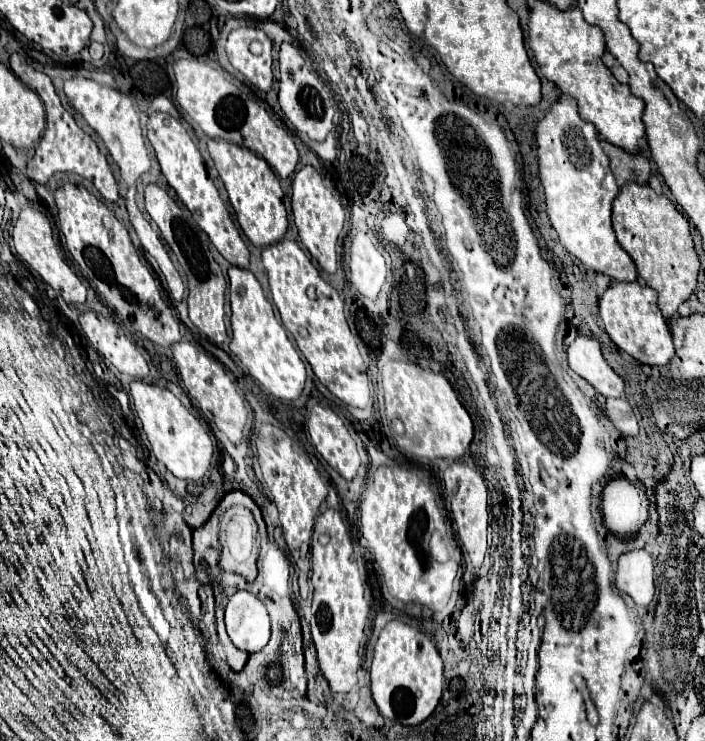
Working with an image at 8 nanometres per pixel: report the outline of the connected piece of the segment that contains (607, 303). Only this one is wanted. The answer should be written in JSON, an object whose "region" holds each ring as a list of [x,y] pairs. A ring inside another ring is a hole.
{"region":[[[613,281],[599,301],[599,315],[613,343],[637,361],[645,365],[665,365],[675,355],[675,345],[667,321],[657,307],[657,293],[651,287],[639,281]]]}

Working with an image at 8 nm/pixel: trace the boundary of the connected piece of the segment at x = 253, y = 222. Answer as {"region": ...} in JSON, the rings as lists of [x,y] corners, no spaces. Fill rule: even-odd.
{"region":[[[211,139],[209,153],[219,171],[221,181],[225,183],[237,221],[243,233],[249,237],[249,241],[255,247],[267,247],[281,241],[287,231],[287,211],[283,205],[283,191],[281,191],[279,179],[273,173],[273,169],[265,163],[265,159],[257,157],[253,151],[241,145],[235,145],[223,139]]]}

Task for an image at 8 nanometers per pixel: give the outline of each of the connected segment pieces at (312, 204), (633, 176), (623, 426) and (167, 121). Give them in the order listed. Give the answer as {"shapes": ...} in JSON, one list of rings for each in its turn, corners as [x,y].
{"shapes":[[[[313,165],[301,167],[297,171],[297,175],[293,177],[293,205],[291,207],[293,207],[293,217],[295,217],[295,225],[297,225],[301,243],[317,259],[317,263],[327,273],[333,275],[337,271],[337,263],[339,263],[337,241],[343,231],[345,211],[343,211],[341,203],[333,197],[333,193],[325,187],[321,175],[315,171]]],[[[601,139],[601,147],[611,161],[611,171],[617,179],[617,185],[623,185],[627,181],[647,183],[651,175],[651,163],[647,157],[643,157],[641,153],[629,153],[603,139]]],[[[607,399],[607,409],[605,409],[607,419],[625,435],[625,437],[635,437],[639,433],[637,417],[631,409],[631,405],[625,399]]],[[[153,113],[147,121],[147,137],[151,141],[155,153],[157,153],[157,161],[161,165],[163,175],[167,177],[167,183],[175,189],[179,199],[193,213],[195,221],[209,235],[209,239],[217,247],[217,251],[231,265],[241,267],[241,269],[249,269],[249,249],[243,243],[243,239],[241,239],[241,235],[239,235],[239,231],[231,219],[231,213],[227,211],[217,187],[209,179],[197,145],[191,141],[191,137],[185,131],[185,127],[181,125],[181,121],[177,121],[169,113]]]]}

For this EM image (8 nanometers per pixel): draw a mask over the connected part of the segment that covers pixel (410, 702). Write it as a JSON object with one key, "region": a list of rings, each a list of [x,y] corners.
{"region":[[[393,619],[389,621],[377,643],[371,663],[371,693],[385,719],[419,725],[437,707],[443,693],[443,661],[433,645],[433,641],[419,629]]]}

